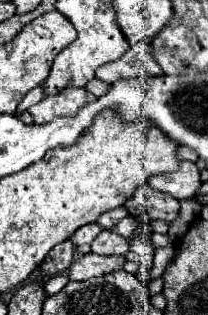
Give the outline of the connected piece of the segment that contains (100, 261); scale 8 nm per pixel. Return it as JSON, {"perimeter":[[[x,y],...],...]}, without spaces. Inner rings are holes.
{"perimeter":[[[88,253],[72,263],[72,267],[68,271],[68,279],[86,281],[90,277],[98,277],[98,275],[106,275],[116,269],[122,269],[122,265],[124,265],[122,257],[102,257],[102,255]]]}

